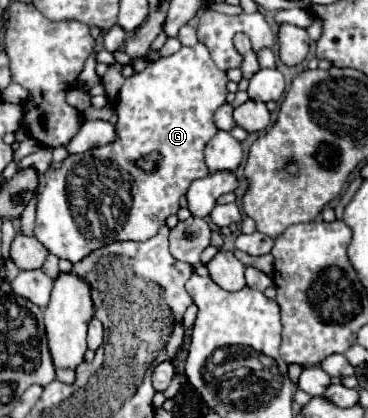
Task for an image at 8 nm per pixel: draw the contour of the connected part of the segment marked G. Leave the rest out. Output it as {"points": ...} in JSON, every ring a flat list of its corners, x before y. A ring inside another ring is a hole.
{"points":[[201,42,191,48,181,48,173,56,149,62,143,72,125,78,115,104,119,114,117,140,101,148,91,148,83,154,69,154,59,168,49,166,37,200,35,238,51,254,75,264,93,250,103,248,115,240,149,240,155,236,165,220,171,214,177,214,179,202,187,194,189,184,209,174,203,148,217,132,213,114,227,98,225,84,227,74,213,64,207,46],[135,152,143,152,143,156,159,152,161,160,155,172,141,170,135,164]]}

